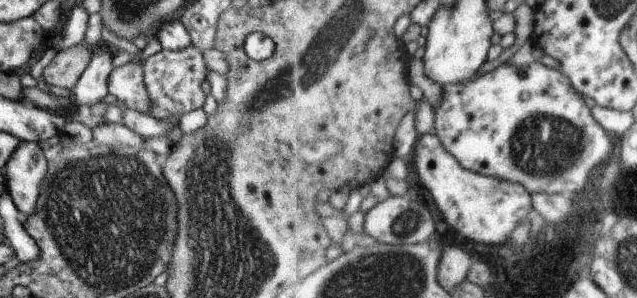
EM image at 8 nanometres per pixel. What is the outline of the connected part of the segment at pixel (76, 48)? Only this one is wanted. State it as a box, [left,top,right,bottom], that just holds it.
[42,44,92,89]

